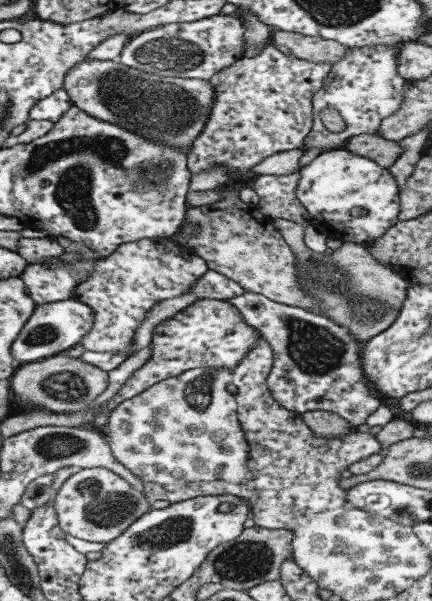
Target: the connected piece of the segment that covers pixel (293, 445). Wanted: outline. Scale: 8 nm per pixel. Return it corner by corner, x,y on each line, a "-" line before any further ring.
260,336
254,348
247,354
247,358
238,362
232,370
232,384
238,388
235,399
238,405
237,415
246,440
249,442
248,482
228,482
222,480
200,481
194,484
178,481
175,484
154,485
148,482
142,490
148,503
158,500
168,501
171,504
180,500
194,499
196,496
235,495
250,502
254,514
254,523
261,528
294,530
296,524
302,520
301,516
308,513
319,513
323,510
350,505
346,501
346,490
340,487
340,473
348,470
350,463
360,462
370,458
372,453
381,450
381,444
372,436
359,437
355,434
340,435
339,437
322,437
313,433
313,430
304,422
302,413
295,413
278,404
267,385
267,378
273,365
273,352
270,345

